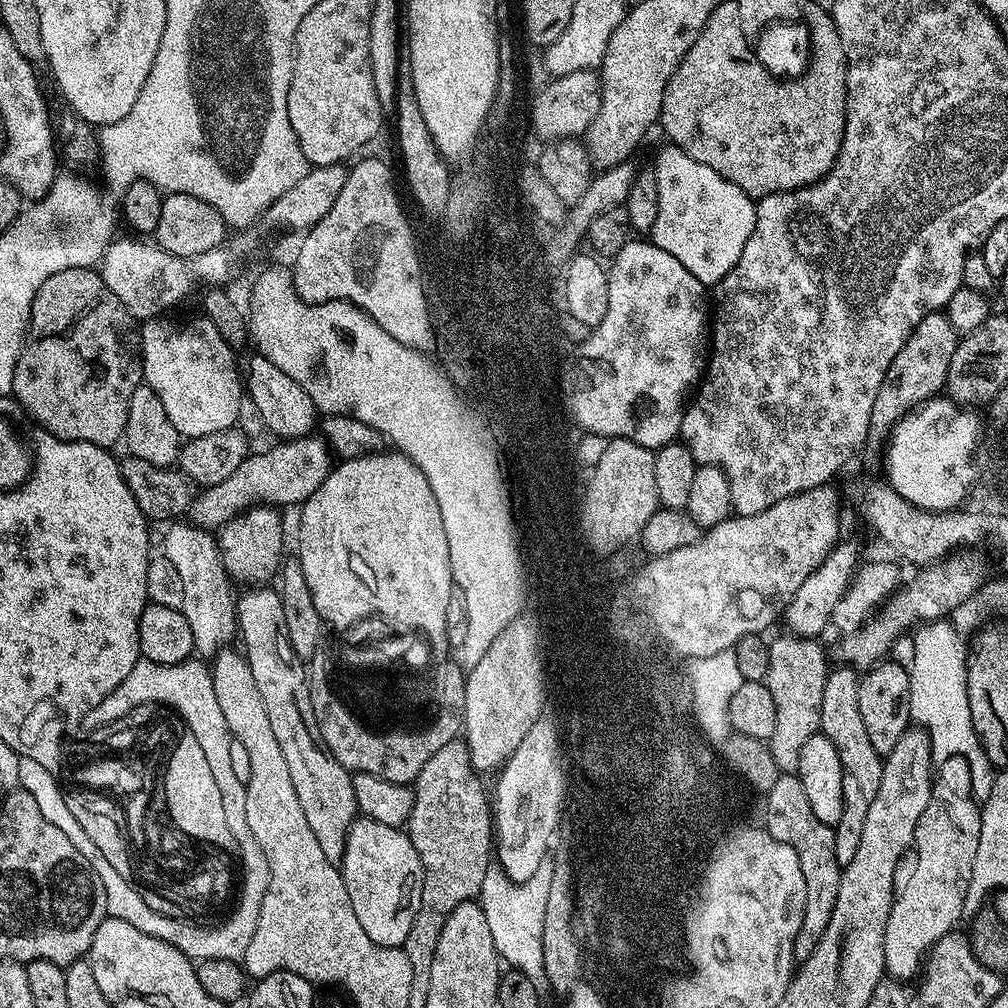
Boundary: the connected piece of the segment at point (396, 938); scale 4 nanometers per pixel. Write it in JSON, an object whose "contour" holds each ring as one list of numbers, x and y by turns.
{"contour":[[358,818,350,826,346,850,338,867,346,882,346,894,350,894,350,906,354,906,362,930,366,930,378,946,403,946,422,902,424,881,418,850,414,850,414,842,410,842,407,831]]}

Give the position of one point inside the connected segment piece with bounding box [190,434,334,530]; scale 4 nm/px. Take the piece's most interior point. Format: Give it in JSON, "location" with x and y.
{"location":[288,473]}

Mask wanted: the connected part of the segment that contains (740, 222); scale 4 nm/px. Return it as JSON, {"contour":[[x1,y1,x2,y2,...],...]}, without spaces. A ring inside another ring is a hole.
{"contour":[[667,146,656,156,658,218,650,233,652,243,674,254,698,282,715,286,742,258,746,238,754,230,757,201,710,166,694,162,681,148]]}

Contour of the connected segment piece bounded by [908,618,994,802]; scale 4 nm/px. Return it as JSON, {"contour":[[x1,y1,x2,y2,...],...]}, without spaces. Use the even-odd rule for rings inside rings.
{"contour":[[947,619,924,622,914,632,914,662,908,669,910,678,910,714,912,720,928,733,932,759,948,762,951,756,961,756,972,781,972,794,977,801,990,798,994,765,988,761,970,718,970,698,966,694,968,650,966,640]]}

